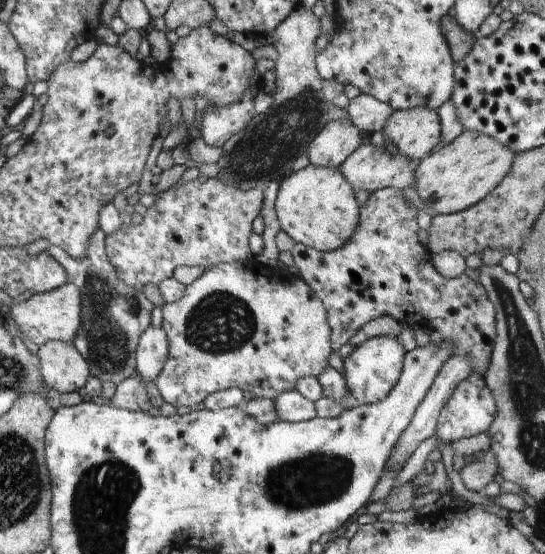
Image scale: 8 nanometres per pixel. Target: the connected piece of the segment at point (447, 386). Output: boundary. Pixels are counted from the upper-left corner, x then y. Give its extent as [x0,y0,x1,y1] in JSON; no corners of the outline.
[388,355,473,472]

